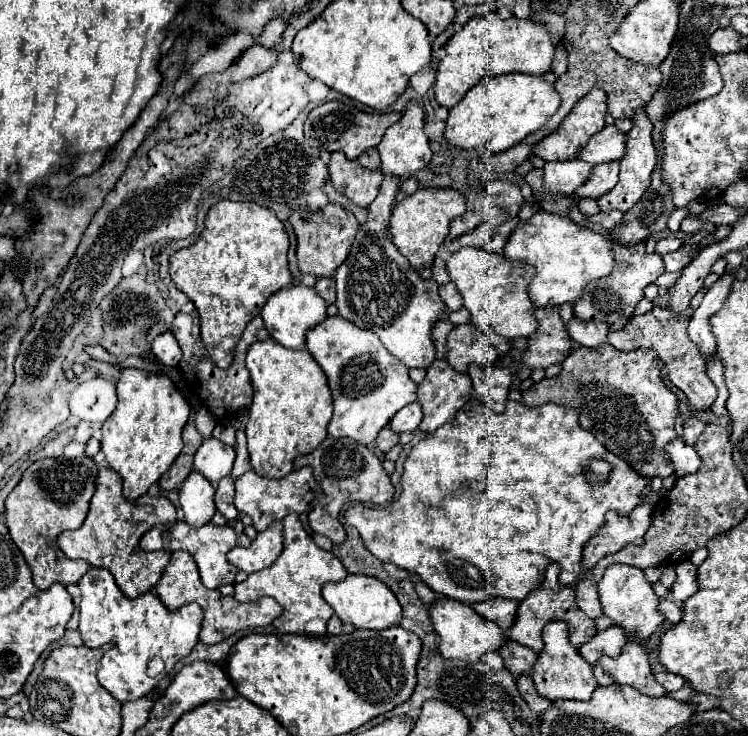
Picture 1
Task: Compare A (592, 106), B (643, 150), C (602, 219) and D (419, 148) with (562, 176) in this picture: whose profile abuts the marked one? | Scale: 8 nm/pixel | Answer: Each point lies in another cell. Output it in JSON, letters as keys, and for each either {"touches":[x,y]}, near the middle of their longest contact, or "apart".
{"A":{"touches":[561,160]},"B":"apart","C":"apart","D":"apart"}

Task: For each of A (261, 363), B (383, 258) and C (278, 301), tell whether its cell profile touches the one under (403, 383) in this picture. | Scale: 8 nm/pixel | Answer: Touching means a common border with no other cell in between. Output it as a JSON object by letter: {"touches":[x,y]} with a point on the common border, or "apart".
{"A":{"touches":[327,384]},"B":{"touches":[378,339]},"C":{"touches":[311,329]}}

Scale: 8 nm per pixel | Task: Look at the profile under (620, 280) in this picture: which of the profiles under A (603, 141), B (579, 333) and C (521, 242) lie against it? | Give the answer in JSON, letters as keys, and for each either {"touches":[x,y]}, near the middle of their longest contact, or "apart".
{"A":"apart","B":{"touches":[591,321]},"C":{"touches":[600,278]}}

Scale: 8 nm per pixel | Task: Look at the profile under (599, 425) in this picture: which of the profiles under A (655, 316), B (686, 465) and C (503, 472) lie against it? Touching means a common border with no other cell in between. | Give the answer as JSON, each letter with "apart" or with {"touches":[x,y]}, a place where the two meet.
{"A":{"touches":[639,348]},"B":{"touches":[669,455]},"C":{"touches":[589,432]}}

